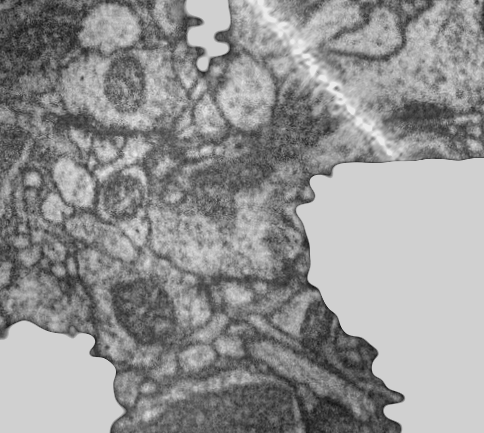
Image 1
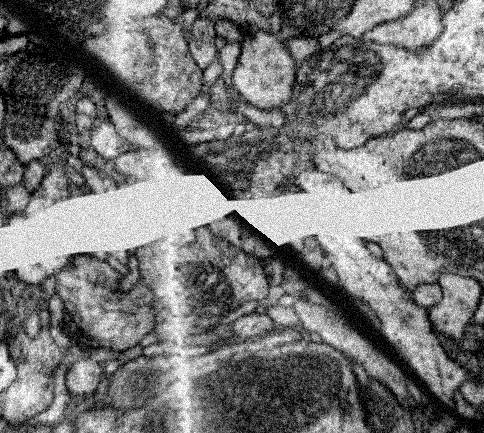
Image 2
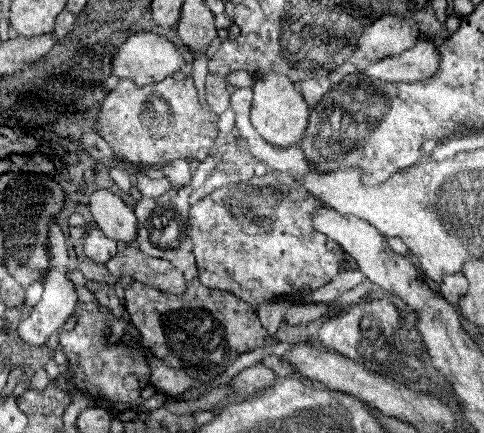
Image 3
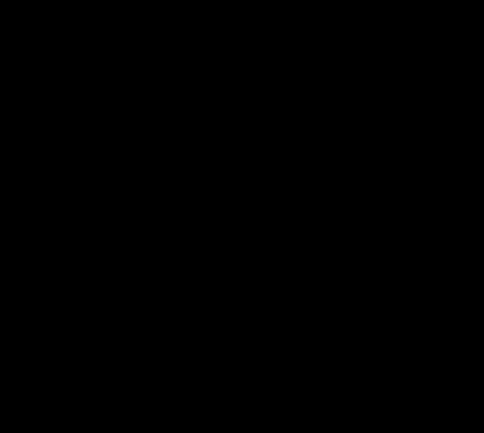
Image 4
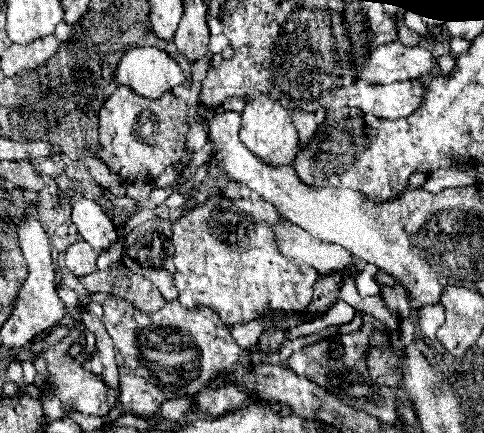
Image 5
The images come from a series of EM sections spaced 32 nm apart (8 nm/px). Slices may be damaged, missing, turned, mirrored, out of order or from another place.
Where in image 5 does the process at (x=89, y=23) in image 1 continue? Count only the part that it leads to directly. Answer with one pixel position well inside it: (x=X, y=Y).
(x=149, y=72)

